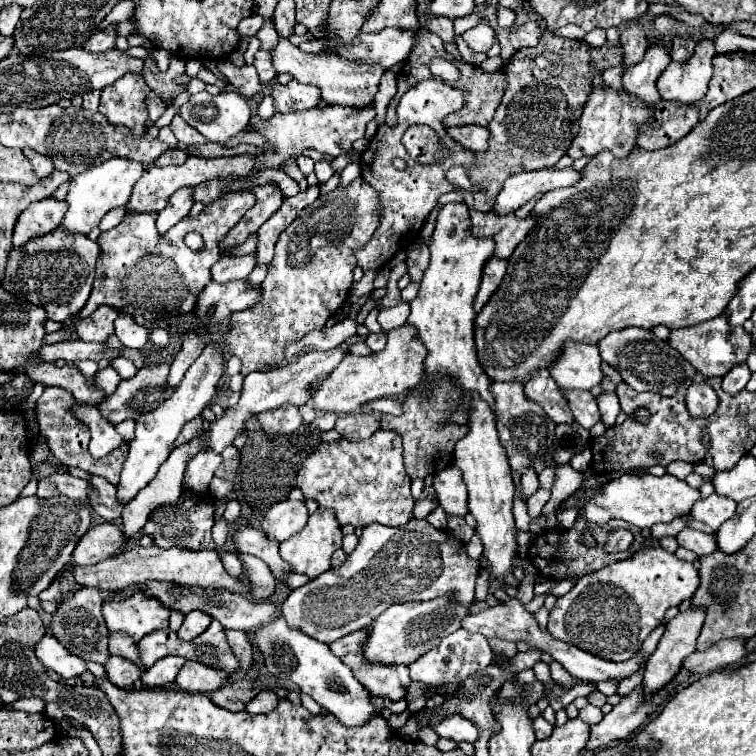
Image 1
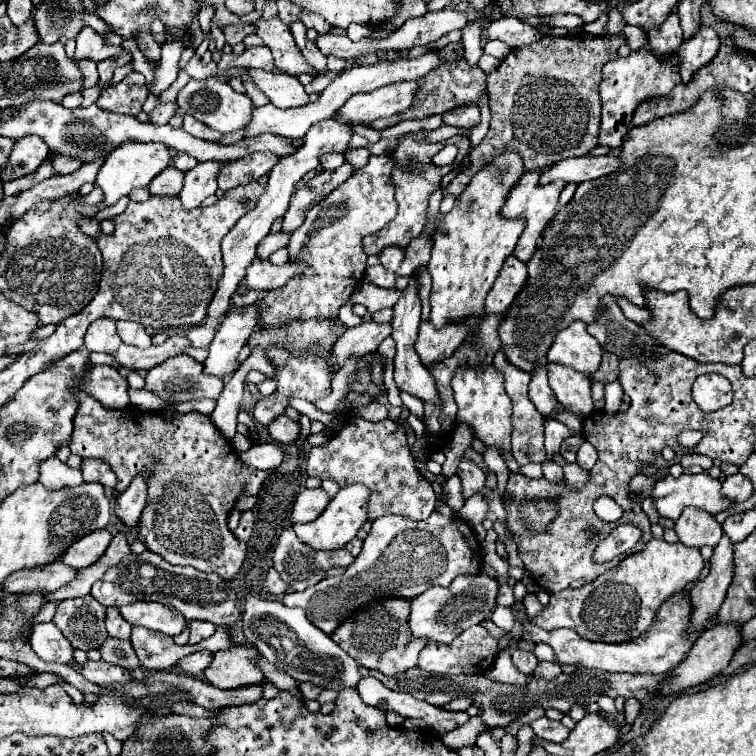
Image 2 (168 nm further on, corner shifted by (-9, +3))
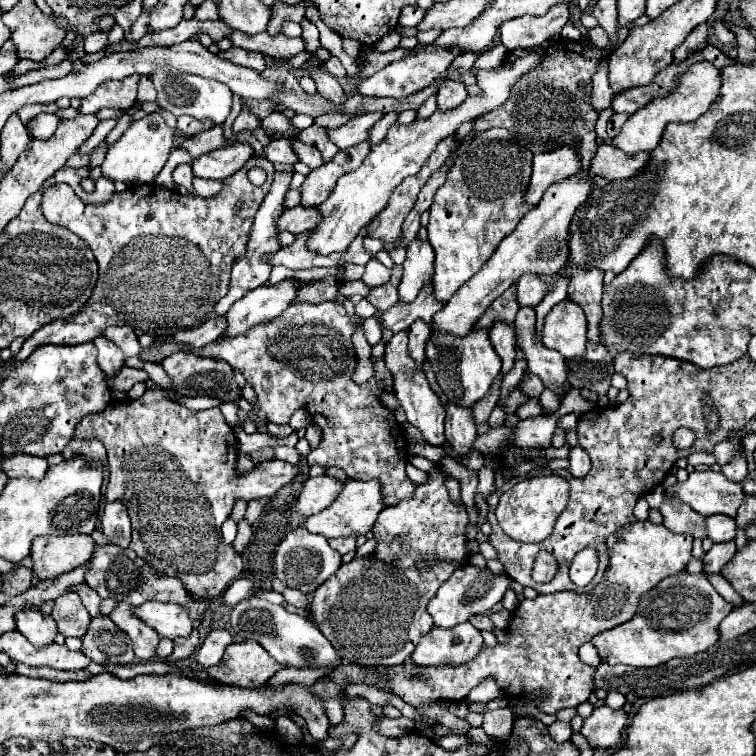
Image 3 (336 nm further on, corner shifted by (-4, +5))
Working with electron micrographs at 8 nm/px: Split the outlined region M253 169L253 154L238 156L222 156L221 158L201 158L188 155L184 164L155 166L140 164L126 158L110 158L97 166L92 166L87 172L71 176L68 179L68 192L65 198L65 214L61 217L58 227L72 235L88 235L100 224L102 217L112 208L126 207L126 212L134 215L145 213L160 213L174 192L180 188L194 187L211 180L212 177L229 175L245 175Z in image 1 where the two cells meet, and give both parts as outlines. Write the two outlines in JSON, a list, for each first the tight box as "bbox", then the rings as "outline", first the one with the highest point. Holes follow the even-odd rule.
[{"bbox":[125,153,253,215],"outline":[[[246,153],[238,156],[222,156],[221,158],[198,158],[188,155],[184,164],[164,167],[149,165],[145,167],[140,179],[136,181],[130,199],[125,204],[126,212],[131,213],[131,215],[136,213],[160,213],[167,206],[168,200],[174,192],[177,192],[180,188],[197,186],[205,180],[211,180],[212,177],[245,175],[251,169],[253,169],[253,154]]]},{"bbox":[58,157,145,235],"outline":[[[115,157],[92,166],[83,174],[71,176],[67,180],[69,187],[65,198],[65,214],[61,217],[58,227],[71,232],[72,235],[88,235],[100,224],[106,212],[112,208],[125,206],[144,169],[145,165],[138,161]]]}]

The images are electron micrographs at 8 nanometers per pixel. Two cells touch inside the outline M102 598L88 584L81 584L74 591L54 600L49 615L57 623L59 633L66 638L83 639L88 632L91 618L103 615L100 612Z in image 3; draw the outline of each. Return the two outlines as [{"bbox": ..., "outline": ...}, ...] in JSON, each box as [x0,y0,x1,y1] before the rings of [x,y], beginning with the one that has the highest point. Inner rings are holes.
[{"bbox":[74,584,103,618],"outline":[[[81,584],[74,588],[74,592],[80,595],[82,598],[82,604],[88,610],[91,618],[103,615],[100,612],[100,604],[102,603],[102,598],[98,596],[96,591],[92,589],[88,584]]]},{"bbox":[49,591,91,640],"outline":[[[74,591],[55,599],[49,615],[57,623],[58,632],[66,638],[78,637],[82,640],[91,622],[91,615],[82,604],[82,598]]]}]

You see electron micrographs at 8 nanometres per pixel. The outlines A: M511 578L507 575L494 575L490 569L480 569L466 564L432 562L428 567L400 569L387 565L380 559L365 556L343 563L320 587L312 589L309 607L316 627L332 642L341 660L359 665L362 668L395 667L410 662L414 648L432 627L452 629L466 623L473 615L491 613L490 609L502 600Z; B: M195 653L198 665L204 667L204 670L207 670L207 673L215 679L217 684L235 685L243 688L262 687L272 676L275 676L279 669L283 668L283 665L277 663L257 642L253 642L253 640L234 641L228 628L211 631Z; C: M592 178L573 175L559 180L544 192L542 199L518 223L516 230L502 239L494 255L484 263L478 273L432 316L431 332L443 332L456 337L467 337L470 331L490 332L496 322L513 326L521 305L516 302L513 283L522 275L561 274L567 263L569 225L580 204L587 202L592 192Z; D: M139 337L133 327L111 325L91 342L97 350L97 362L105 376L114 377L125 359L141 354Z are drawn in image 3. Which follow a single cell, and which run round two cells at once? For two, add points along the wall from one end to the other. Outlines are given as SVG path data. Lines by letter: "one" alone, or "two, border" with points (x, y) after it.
A: two, border (459, 567), (435, 591), (425, 606), (425, 610), (431, 616), (434, 625)
B: two, border (233, 642), (226, 647), (219, 662), (210, 666), (207, 670)
C: two, border (512, 286), (487, 307), (483, 315), (474, 324), (474, 328)
D: two, border (103, 335), (111, 340), (126, 358)

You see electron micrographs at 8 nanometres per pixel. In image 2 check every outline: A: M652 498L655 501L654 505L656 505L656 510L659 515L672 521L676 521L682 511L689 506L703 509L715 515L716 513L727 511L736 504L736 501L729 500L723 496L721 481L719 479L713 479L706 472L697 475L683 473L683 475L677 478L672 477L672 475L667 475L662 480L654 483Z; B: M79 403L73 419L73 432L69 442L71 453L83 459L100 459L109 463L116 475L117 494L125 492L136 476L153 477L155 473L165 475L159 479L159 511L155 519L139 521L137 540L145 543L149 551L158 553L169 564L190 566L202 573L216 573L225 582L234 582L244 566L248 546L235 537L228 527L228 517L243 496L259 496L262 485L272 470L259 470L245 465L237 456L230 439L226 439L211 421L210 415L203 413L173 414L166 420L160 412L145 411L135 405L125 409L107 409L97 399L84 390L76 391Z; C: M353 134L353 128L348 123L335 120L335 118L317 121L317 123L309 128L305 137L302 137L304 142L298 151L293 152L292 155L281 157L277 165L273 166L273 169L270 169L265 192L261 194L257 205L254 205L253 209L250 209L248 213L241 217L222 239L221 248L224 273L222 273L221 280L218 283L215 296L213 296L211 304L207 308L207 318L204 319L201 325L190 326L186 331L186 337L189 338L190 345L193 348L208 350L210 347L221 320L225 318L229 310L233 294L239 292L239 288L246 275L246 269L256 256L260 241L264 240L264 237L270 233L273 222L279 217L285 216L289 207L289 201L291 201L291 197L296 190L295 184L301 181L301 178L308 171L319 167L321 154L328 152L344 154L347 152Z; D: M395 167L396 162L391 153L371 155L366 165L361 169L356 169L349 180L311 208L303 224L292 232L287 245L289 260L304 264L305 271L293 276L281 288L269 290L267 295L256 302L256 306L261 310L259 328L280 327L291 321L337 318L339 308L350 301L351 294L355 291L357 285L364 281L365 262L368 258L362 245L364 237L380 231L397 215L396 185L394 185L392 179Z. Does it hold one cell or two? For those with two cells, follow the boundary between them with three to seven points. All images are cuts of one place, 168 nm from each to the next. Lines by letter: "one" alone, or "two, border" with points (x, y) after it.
A: one
B: one
C: one
D: one

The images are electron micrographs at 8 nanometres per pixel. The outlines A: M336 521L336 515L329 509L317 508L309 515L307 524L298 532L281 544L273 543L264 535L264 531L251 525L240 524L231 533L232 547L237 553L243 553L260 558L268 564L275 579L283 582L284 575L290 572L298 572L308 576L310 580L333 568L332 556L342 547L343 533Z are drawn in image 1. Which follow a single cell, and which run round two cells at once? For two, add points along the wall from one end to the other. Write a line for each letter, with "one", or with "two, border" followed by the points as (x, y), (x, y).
A: two, border (279, 544), (278, 555), (292, 571)

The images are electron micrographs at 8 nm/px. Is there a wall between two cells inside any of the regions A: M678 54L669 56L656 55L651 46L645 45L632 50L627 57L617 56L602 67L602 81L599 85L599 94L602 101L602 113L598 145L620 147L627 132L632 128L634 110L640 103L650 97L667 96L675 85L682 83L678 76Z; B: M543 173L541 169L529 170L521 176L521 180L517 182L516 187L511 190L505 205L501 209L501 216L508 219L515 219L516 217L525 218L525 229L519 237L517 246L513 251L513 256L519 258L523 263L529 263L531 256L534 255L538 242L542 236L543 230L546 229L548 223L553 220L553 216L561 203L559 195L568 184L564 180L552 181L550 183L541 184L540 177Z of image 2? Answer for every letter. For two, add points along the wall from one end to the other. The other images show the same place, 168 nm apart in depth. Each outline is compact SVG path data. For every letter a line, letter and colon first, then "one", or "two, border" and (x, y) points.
A: one
B: one

